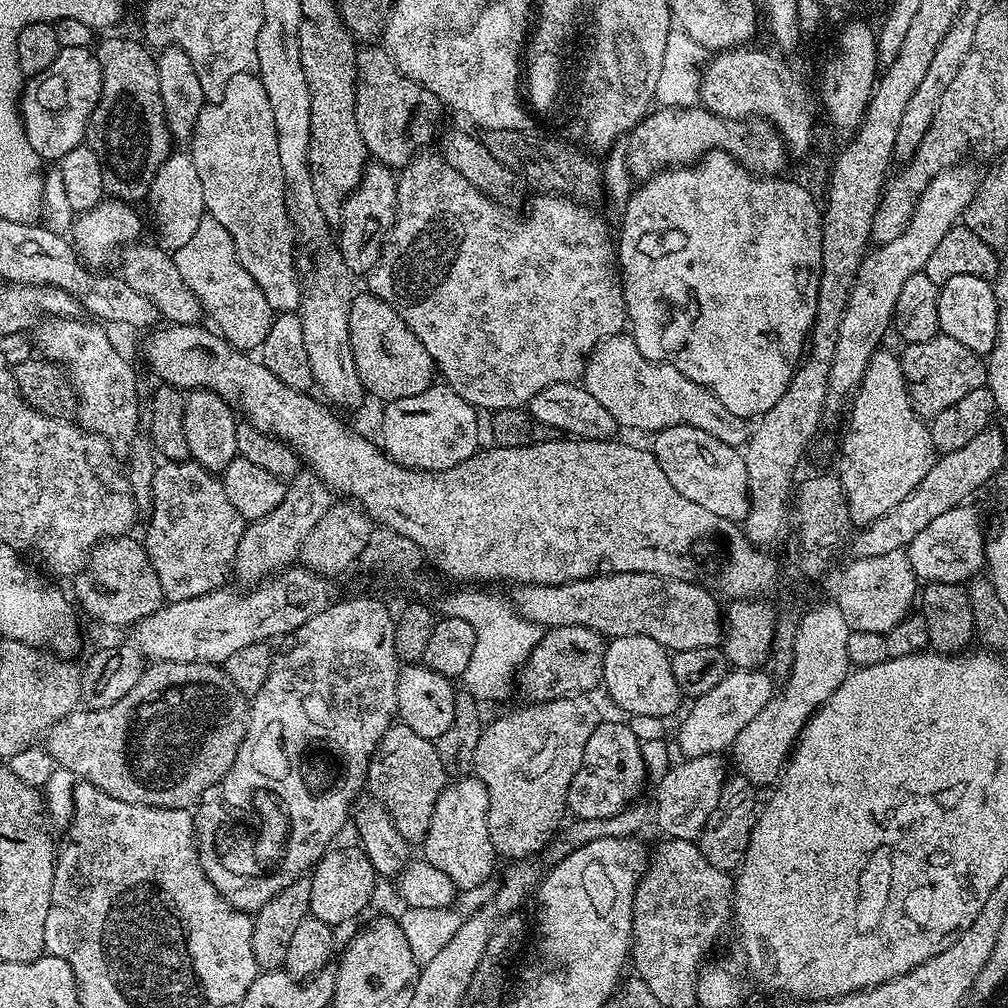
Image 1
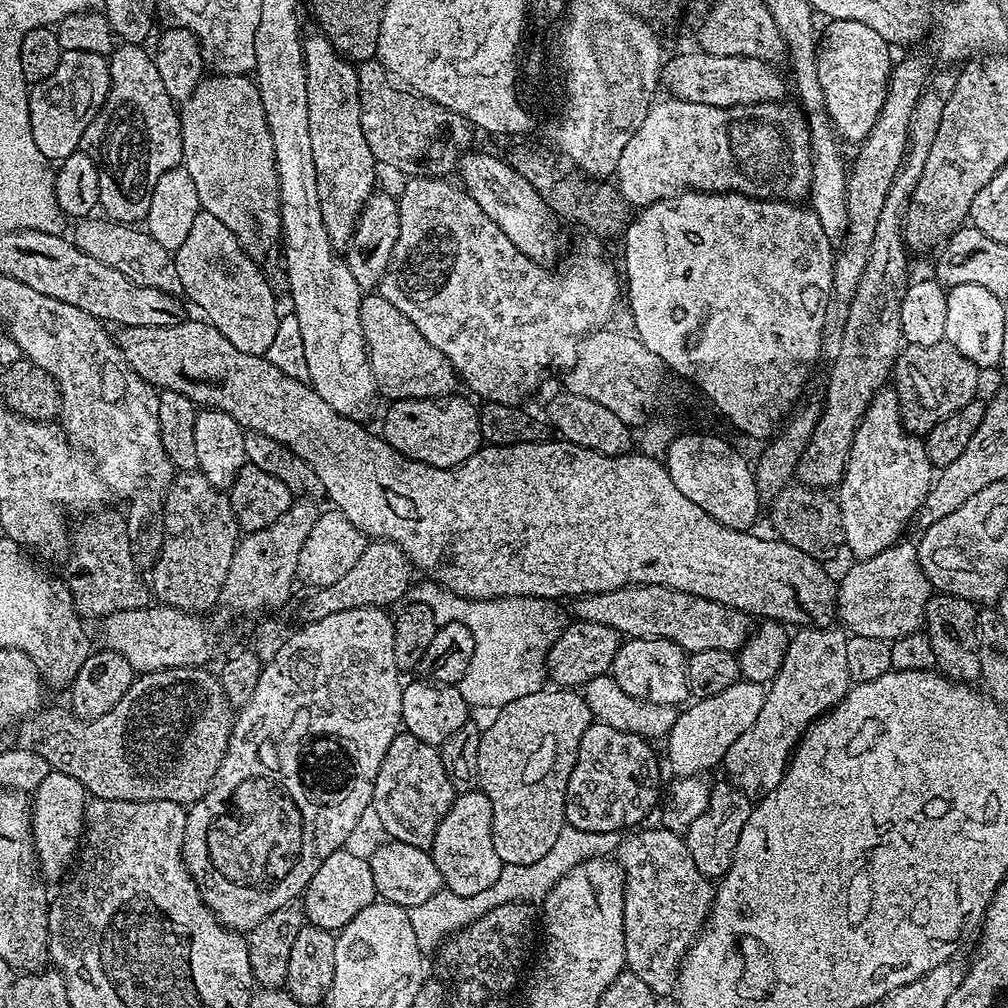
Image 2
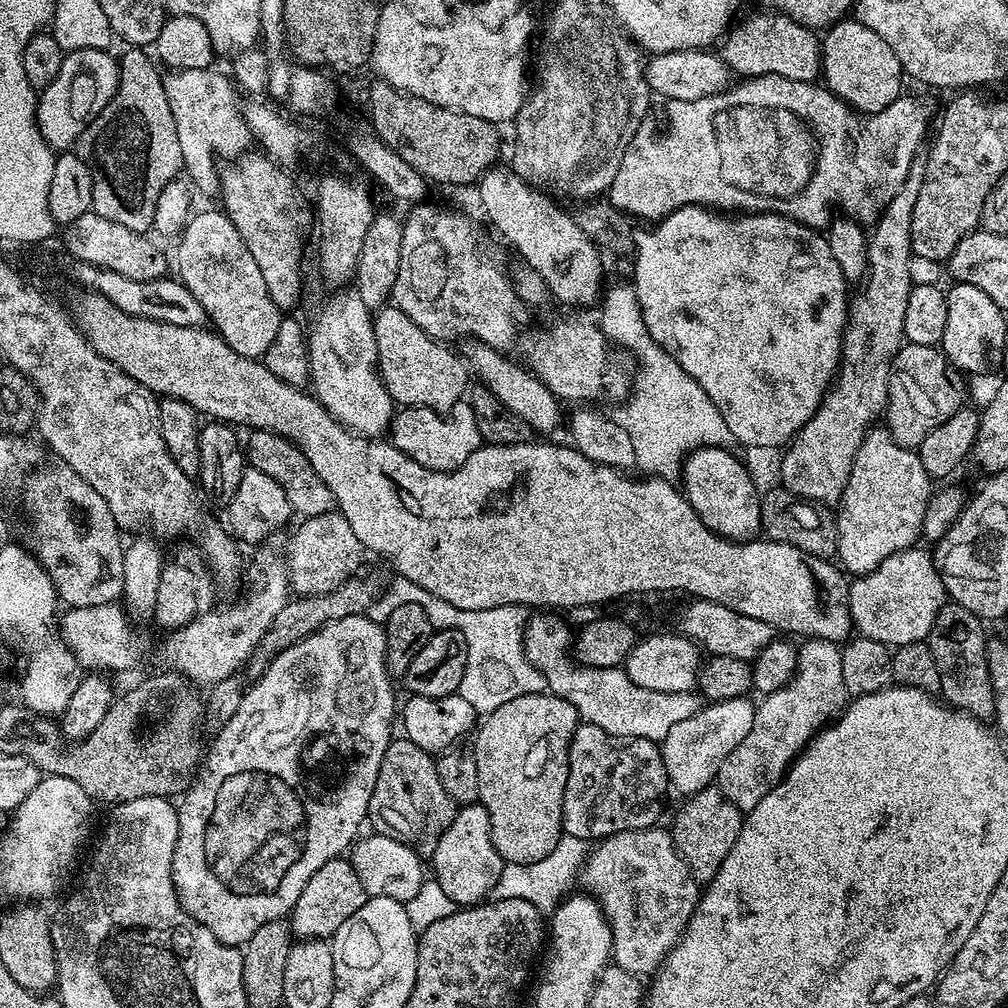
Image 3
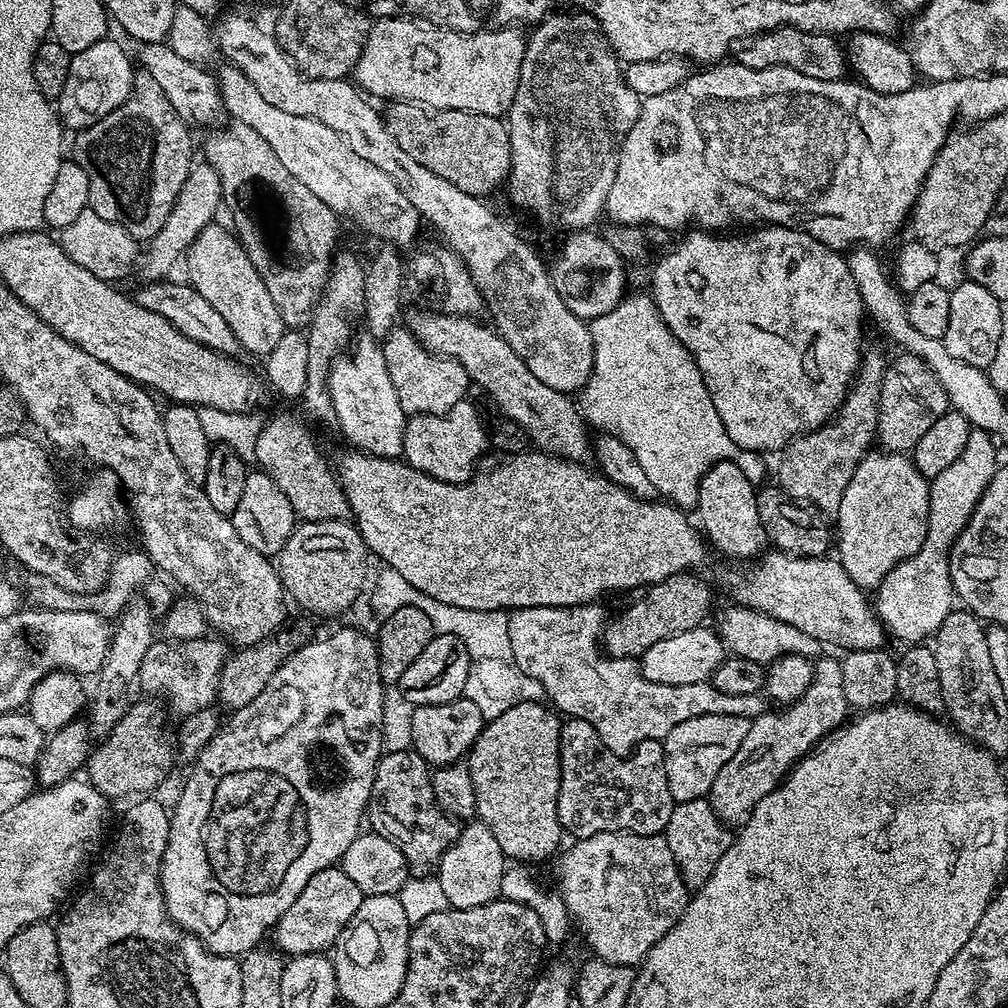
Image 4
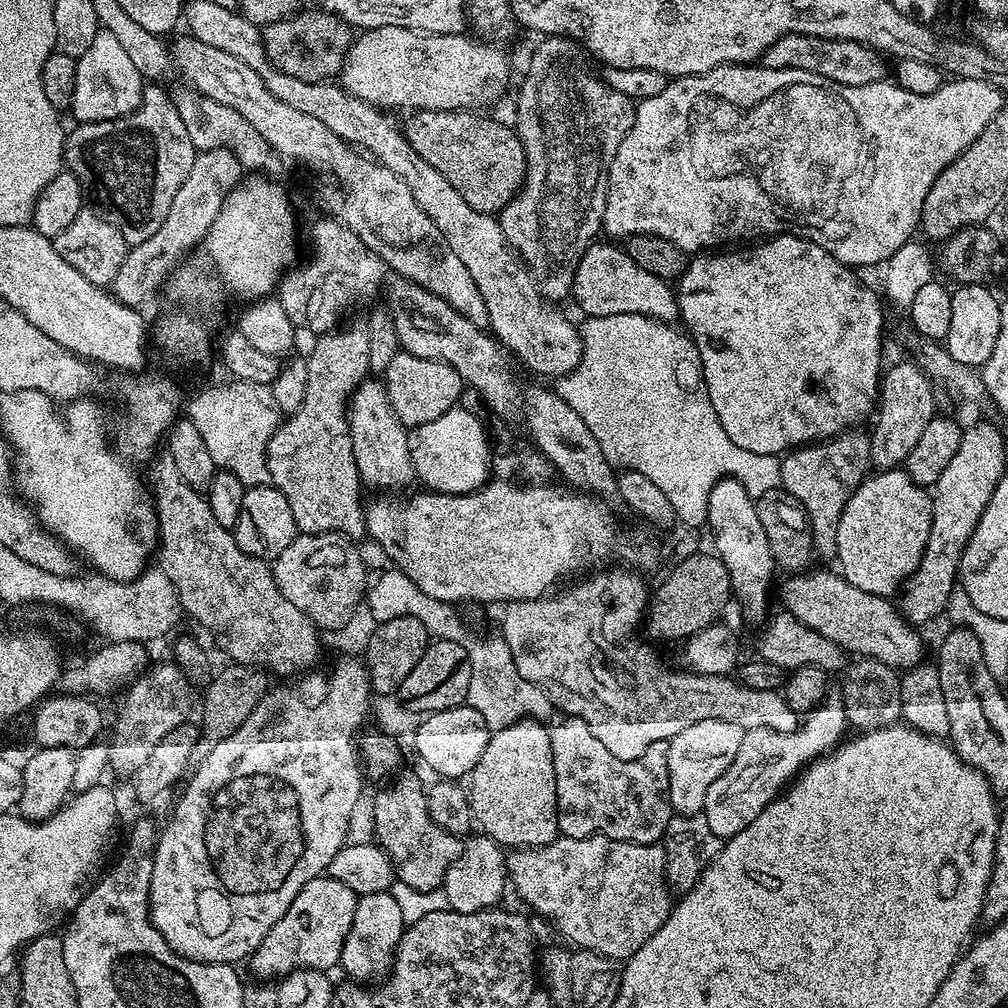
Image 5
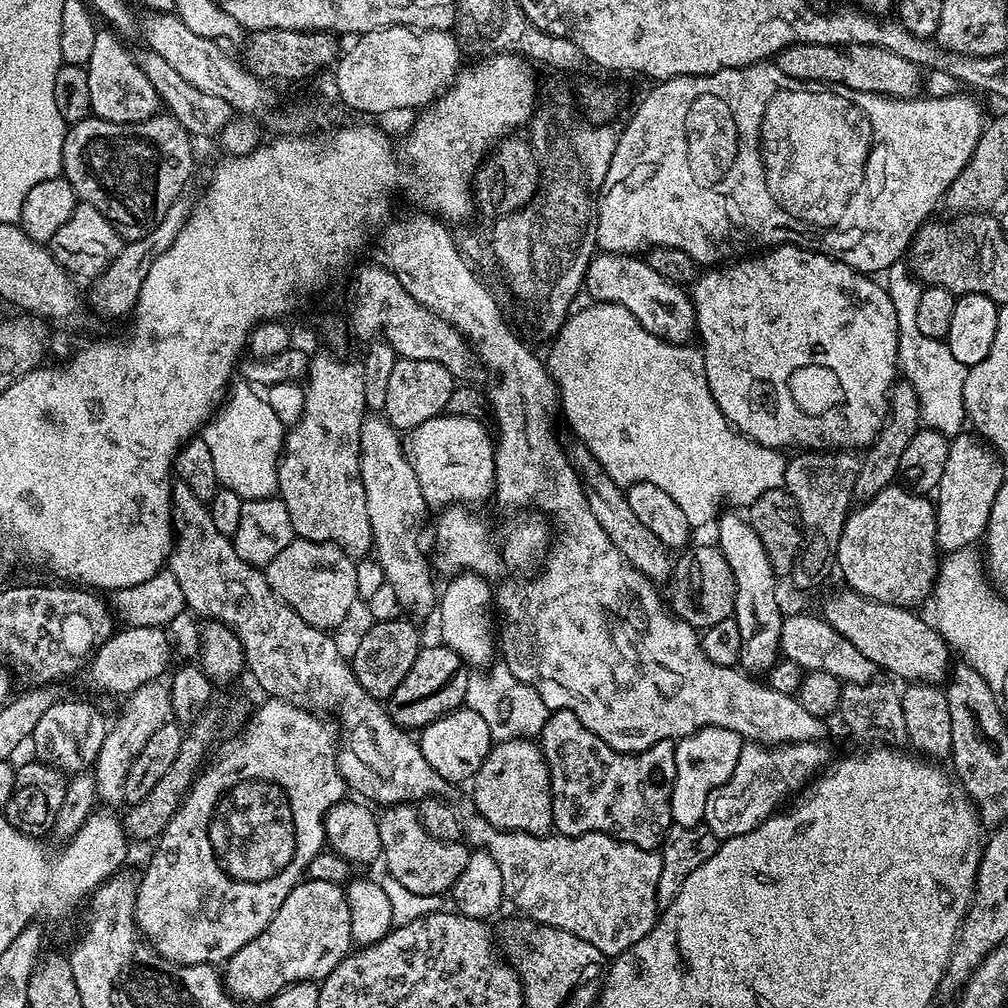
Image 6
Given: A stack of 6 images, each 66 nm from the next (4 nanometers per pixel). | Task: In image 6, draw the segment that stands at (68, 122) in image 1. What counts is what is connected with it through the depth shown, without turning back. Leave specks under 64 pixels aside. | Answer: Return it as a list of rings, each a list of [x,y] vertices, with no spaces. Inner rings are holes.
[[[111,30],[97,31],[94,38],[94,50],[87,62],[88,81],[90,82],[91,115],[97,120],[115,124],[135,124],[142,120],[153,119],[156,108],[161,107],[150,78],[142,74],[136,64],[135,55],[124,49],[125,41]]]

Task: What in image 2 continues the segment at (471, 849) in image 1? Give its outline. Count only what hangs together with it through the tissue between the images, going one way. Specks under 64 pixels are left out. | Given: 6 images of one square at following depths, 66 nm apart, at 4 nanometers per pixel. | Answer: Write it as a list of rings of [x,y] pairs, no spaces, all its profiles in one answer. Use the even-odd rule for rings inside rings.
[[[473,790],[457,795],[434,834],[430,855],[449,892],[459,896],[479,894],[494,883],[505,865],[498,858],[498,850],[494,850],[490,798],[484,792]]]

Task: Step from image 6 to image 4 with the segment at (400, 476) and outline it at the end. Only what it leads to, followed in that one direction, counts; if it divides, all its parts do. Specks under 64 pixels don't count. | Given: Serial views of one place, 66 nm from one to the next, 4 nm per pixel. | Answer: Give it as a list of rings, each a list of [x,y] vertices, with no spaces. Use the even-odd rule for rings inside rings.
[[[360,335],[355,337],[350,350],[337,356],[328,369],[334,424],[340,427],[341,434],[352,443],[349,445],[353,449],[394,460],[404,455],[406,413],[398,402],[394,382],[390,382],[383,347],[373,337]]]

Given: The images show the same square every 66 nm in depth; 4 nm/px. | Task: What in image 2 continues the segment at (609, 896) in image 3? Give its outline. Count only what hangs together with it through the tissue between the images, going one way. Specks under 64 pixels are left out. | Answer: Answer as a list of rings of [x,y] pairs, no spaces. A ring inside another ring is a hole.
[[[645,827],[625,835],[618,849],[618,863],[624,870],[624,962],[627,971],[638,974],[657,997],[664,998],[671,988],[673,991],[677,987],[680,963],[708,920],[714,884],[694,866],[683,835],[671,827],[657,827]]]

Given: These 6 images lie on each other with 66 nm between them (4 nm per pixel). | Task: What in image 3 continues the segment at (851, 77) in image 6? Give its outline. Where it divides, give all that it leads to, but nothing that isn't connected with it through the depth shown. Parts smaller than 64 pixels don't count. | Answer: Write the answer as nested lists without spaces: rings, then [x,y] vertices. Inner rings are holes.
[[[767,11],[756,12],[746,17],[740,25],[737,23],[729,27],[719,45],[720,50],[718,48],[719,58],[740,78],[785,76],[795,80],[815,81],[822,72],[821,37],[787,14]]]

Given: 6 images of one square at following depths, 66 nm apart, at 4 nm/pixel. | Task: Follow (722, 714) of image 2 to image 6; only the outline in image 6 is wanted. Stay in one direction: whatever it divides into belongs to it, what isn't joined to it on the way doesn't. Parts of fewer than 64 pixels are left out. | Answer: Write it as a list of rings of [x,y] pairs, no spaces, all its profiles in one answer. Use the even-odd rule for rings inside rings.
[[[700,728],[693,736],[683,737],[676,744],[676,777],[670,798],[673,825],[694,828],[704,824],[706,802],[718,786],[722,786],[734,774],[738,766],[738,754],[744,747],[744,737],[734,730]]]

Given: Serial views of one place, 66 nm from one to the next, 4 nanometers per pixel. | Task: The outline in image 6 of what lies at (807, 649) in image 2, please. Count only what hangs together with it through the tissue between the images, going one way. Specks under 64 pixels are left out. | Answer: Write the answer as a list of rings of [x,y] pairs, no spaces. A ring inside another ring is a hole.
[[[820,740],[775,746],[745,743],[738,754],[738,766],[734,774],[730,774],[726,783],[710,794],[706,802],[704,824],[719,841],[729,840],[738,834],[750,834],[750,830],[757,828],[781,807],[779,804],[787,796],[795,797],[799,788],[807,789],[813,777],[823,773],[829,764],[828,748]]]

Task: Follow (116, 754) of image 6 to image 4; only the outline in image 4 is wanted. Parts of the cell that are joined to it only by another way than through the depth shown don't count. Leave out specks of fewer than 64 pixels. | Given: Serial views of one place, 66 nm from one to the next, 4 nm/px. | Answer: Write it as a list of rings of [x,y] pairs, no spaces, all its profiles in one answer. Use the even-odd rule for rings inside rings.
[[[160,638],[152,643],[142,660],[139,687],[148,691],[145,693],[165,696],[169,704],[167,707],[172,707],[177,712],[177,717],[193,716],[203,708],[211,708],[217,703],[219,674],[226,659],[225,641],[220,638],[206,639],[184,638],[173,642],[168,638]]]

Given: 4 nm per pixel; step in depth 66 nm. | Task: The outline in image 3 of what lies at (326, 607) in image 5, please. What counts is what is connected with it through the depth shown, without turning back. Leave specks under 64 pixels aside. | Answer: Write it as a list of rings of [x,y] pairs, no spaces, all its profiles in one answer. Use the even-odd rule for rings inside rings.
[[[333,510],[326,514],[307,517],[304,524],[292,536],[292,545],[286,548],[288,582],[293,593],[301,597],[324,595],[342,587],[348,580],[357,575],[360,559],[366,556],[366,550],[358,542],[350,522]]]

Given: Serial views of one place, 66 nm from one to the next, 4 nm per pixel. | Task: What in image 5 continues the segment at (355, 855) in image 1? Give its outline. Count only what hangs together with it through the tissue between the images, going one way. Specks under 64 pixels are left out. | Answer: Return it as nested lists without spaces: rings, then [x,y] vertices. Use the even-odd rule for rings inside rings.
[[[327,874],[316,876],[302,890],[298,890],[298,898],[274,922],[270,934],[262,938],[250,957],[253,977],[272,982],[277,978],[289,976],[300,968],[313,968],[319,972],[335,969],[340,962],[342,946],[346,942],[346,934],[350,934],[350,926],[354,922],[357,894],[346,886],[346,882],[338,882],[338,878]]]

